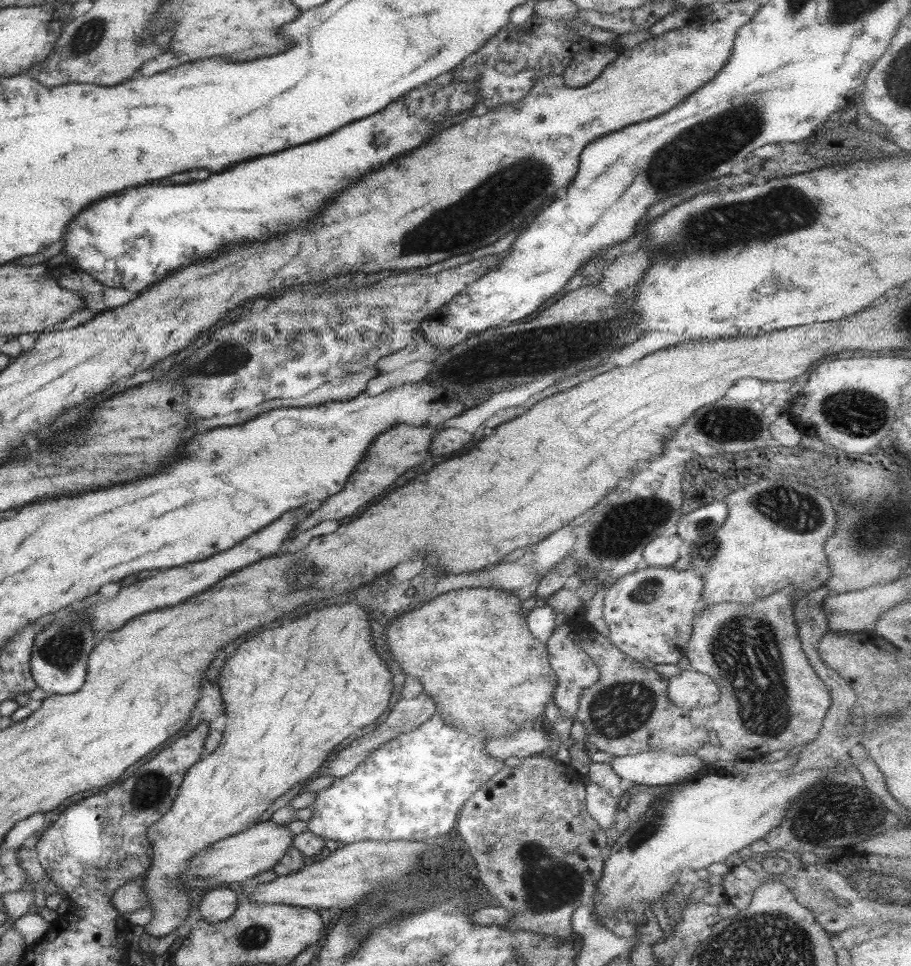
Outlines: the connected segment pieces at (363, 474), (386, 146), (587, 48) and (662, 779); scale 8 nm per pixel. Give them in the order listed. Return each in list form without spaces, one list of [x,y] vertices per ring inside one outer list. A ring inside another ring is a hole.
[[[446,422],[441,424],[435,424],[435,427],[429,426],[429,428],[417,428],[417,426],[407,426],[407,424],[395,424],[391,426],[389,430],[385,432],[379,432],[373,442],[366,448],[363,458],[355,464],[353,472],[349,476],[348,482],[345,486],[337,492],[325,499],[321,506],[309,514],[304,515],[302,520],[295,523],[293,531],[289,532],[289,538],[295,538],[299,532],[303,532],[308,528],[313,528],[315,524],[323,522],[323,520],[339,520],[345,518],[345,516],[351,516],[354,512],[357,512],[359,506],[363,506],[365,502],[373,500],[379,492],[385,490],[389,484],[405,473],[407,469],[413,468],[413,466],[421,465],[421,462],[425,458],[429,458],[429,443],[431,443],[431,437],[433,433],[437,433],[439,429],[443,429],[446,426]]]
[[[457,82],[449,84],[433,84],[423,90],[411,92],[407,98],[399,102],[389,103],[379,112],[347,124],[337,132],[309,144],[301,144],[297,148],[289,148],[285,152],[277,152],[273,156],[261,156],[257,160],[249,160],[245,164],[237,164],[233,170],[223,174],[213,174],[195,184],[177,184],[173,186],[141,186],[119,192],[105,200],[99,200],[87,208],[65,226],[62,237],[63,253],[69,262],[76,262],[79,269],[95,282],[106,287],[125,287],[135,293],[153,284],[153,280],[161,280],[165,272],[173,268],[185,266],[193,260],[201,260],[205,256],[215,256],[223,246],[233,245],[241,240],[261,240],[261,236],[269,236],[273,232],[281,232],[285,228],[293,228],[301,224],[305,218],[313,216],[317,208],[335,192],[339,192],[345,184],[353,182],[357,176],[375,170],[381,164],[391,162],[393,158],[417,148],[423,144],[435,126],[441,126],[453,120],[455,114],[467,112],[467,108],[475,102],[471,86],[463,86]]]
[[[582,39],[581,48],[571,56],[561,72],[564,85],[579,88],[591,83],[618,56],[617,47]]]
[[[645,751],[633,756],[612,757],[609,761],[613,772],[621,777],[625,784],[641,784],[643,786],[663,786],[672,785],[677,780],[683,780],[685,776],[693,774],[697,768],[701,768],[706,763],[702,753],[677,754],[673,751]]]

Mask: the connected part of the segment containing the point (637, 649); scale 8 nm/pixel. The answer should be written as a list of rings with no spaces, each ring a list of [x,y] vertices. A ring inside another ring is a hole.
[[[672,567],[634,570],[627,576],[621,576],[608,586],[602,600],[602,619],[609,630],[609,640],[621,654],[636,661],[649,660],[653,664],[674,664],[679,660],[687,644],[691,632],[691,620],[698,610],[699,594],[701,594],[701,578],[695,576],[689,568],[674,570]]]

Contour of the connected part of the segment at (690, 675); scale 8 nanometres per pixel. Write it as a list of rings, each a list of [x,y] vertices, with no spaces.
[[[695,670],[679,672],[667,679],[667,699],[687,709],[709,707],[719,700],[719,689],[708,676]]]

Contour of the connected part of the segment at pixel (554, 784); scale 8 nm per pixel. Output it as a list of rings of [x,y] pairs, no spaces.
[[[538,755],[535,757],[525,757],[521,760],[521,763],[517,766],[507,766],[503,765],[501,770],[497,771],[489,780],[486,780],[473,794],[465,800],[462,804],[459,812],[459,817],[457,818],[457,834],[459,834],[459,838],[463,840],[463,844],[465,848],[471,854],[471,858],[473,862],[475,862],[475,866],[478,869],[477,877],[481,884],[487,890],[487,894],[489,897],[493,898],[497,903],[497,906],[501,906],[501,908],[505,908],[507,910],[507,916],[511,919],[507,919],[507,923],[504,924],[505,928],[511,928],[511,930],[523,930],[523,932],[531,932],[531,934],[543,934],[543,936],[551,936],[551,938],[555,938],[557,942],[563,942],[563,940],[569,940],[571,938],[572,928],[571,928],[571,914],[577,908],[577,906],[581,906],[581,904],[585,904],[591,901],[591,894],[596,889],[596,883],[602,878],[603,870],[604,870],[604,860],[606,851],[608,847],[606,845],[607,838],[604,834],[604,831],[592,820],[591,816],[586,812],[585,806],[585,791],[583,790],[583,784],[581,784],[581,778],[579,778],[579,774],[577,776],[573,776],[573,770],[571,770],[571,776],[562,776],[561,774],[561,762],[555,760],[553,757],[547,757],[544,755]]]

